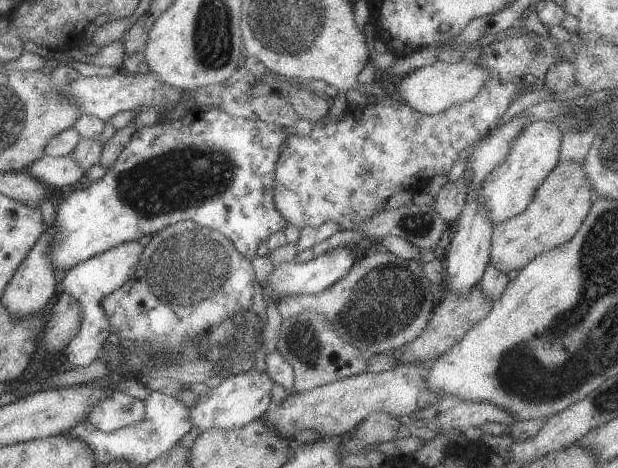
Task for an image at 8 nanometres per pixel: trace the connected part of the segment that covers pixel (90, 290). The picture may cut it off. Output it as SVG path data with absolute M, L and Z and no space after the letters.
M130 241L112 247L106 252L79 262L66 271L62 280L64 292L71 294L81 304L83 319L78 334L65 346L65 356L73 366L90 366L99 358L103 346L111 332L103 300L111 292L118 290L132 278L140 264L140 257L145 248L138 241Z

